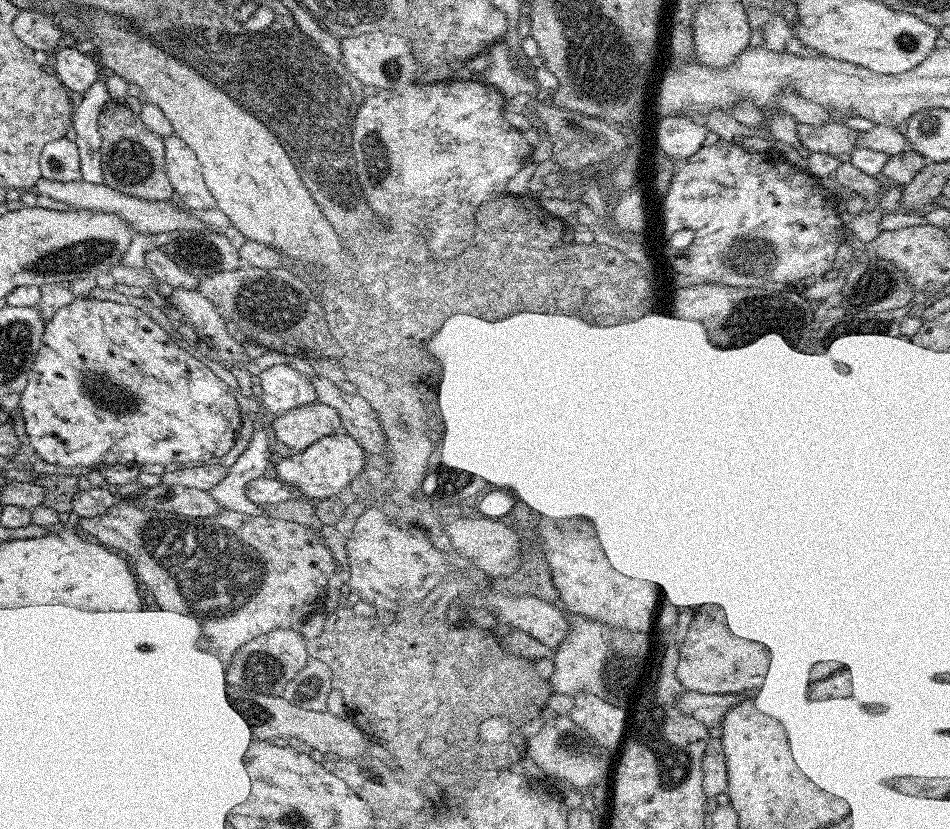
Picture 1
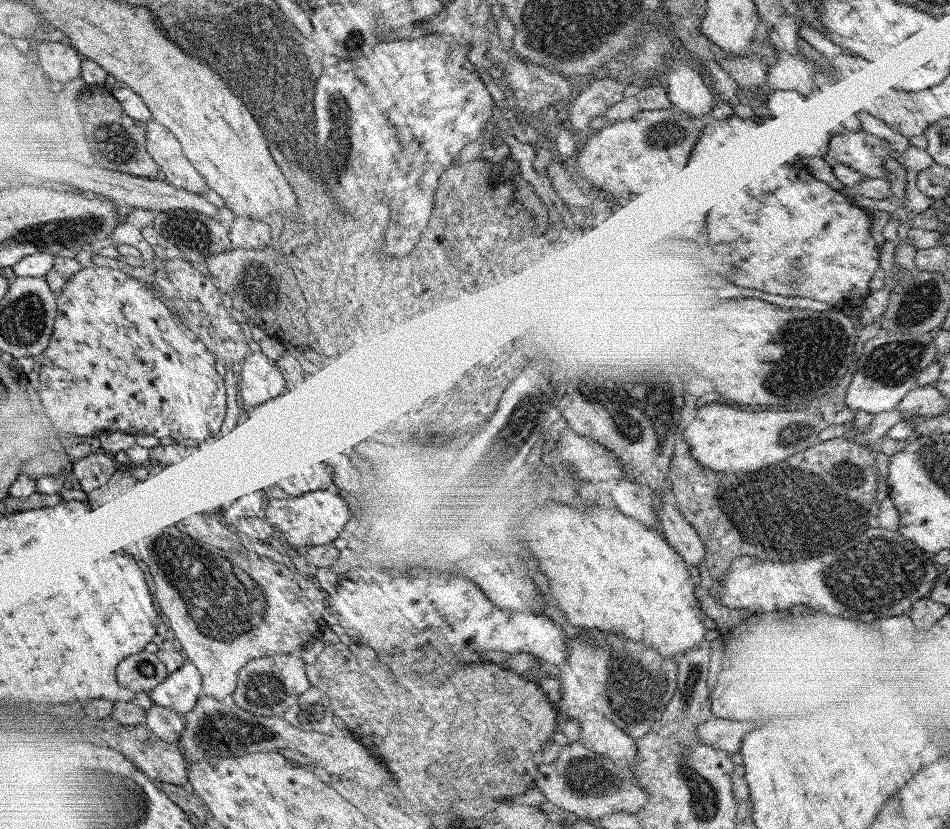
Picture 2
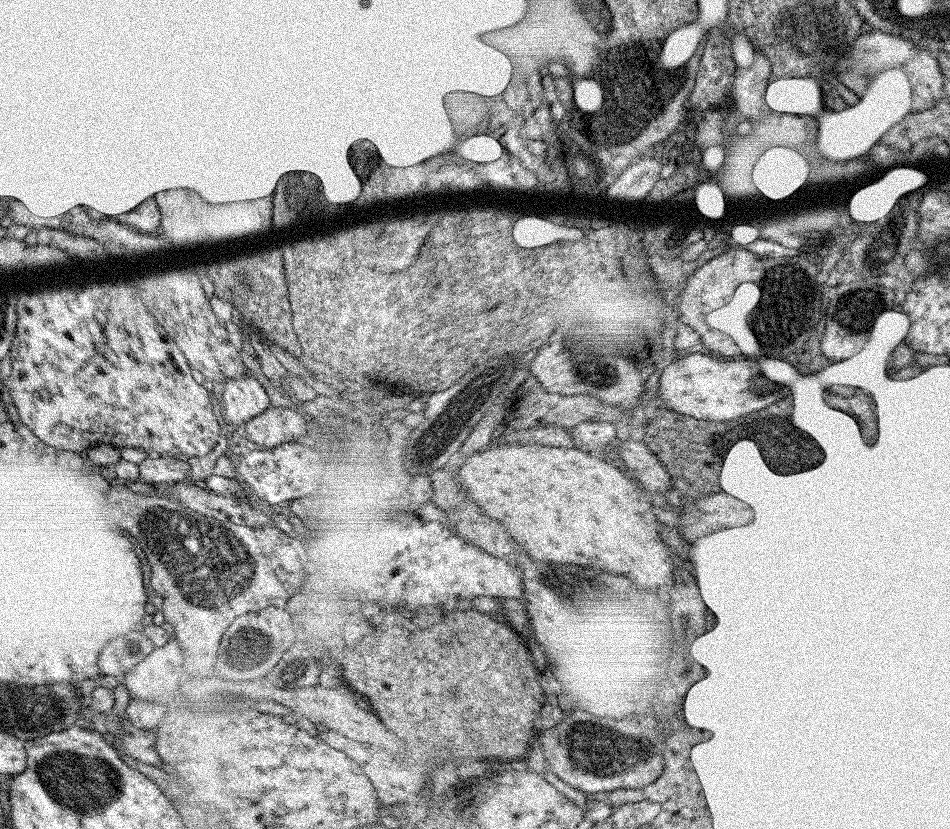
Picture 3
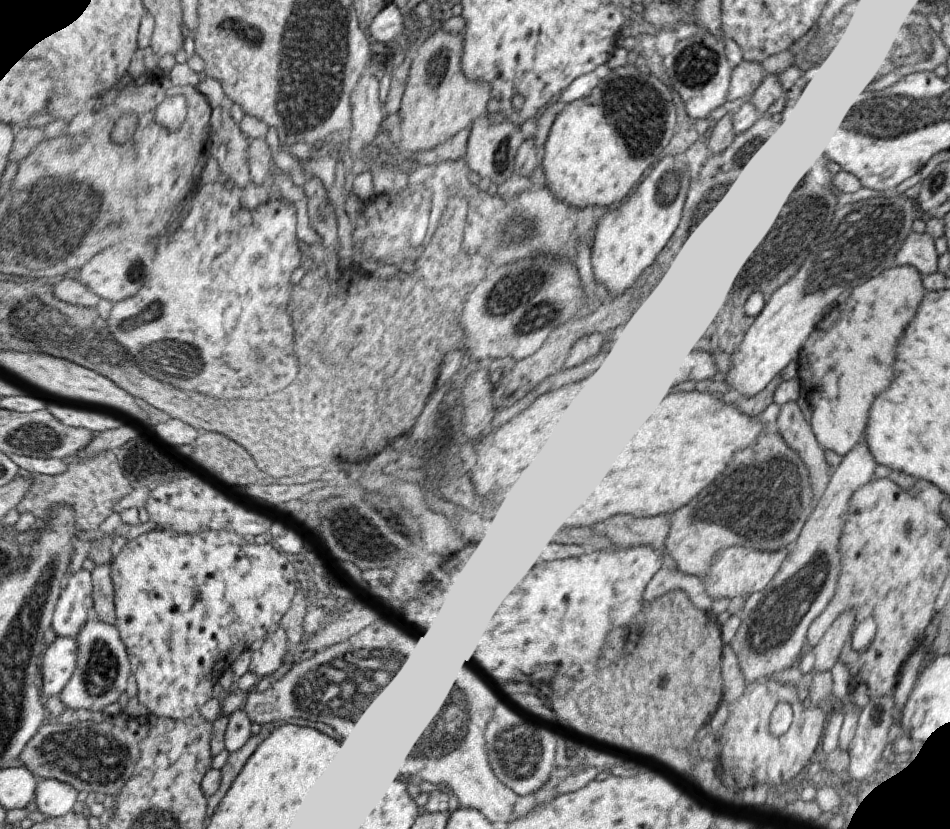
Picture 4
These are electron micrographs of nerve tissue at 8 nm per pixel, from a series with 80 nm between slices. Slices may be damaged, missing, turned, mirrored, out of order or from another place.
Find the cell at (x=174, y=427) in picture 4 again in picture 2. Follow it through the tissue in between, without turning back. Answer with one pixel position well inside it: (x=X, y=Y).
(x=247, y=234)

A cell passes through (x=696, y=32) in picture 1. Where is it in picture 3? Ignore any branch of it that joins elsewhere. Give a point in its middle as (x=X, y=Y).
(x=754, y=89)

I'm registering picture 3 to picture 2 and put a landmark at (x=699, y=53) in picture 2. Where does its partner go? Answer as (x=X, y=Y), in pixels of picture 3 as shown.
(x=723, y=120)

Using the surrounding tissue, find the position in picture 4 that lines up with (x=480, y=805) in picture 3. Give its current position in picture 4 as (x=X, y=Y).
(x=728, y=760)

